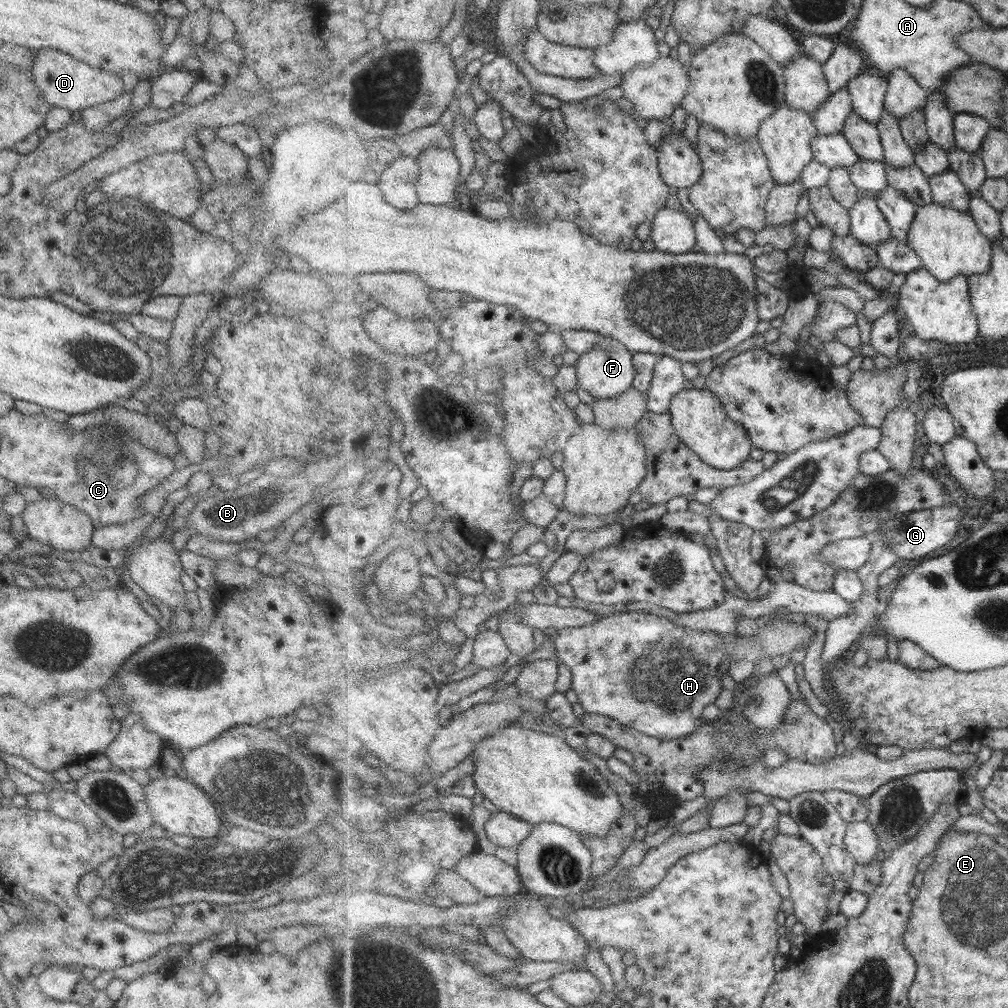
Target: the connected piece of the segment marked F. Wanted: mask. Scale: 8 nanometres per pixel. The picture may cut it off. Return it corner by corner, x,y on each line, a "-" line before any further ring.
601,337
591,350
578,357
575,362
580,388
596,399
615,398
626,392
634,384
636,366
634,353
615,337

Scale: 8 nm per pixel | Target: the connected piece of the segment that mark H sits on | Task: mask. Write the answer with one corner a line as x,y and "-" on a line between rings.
629,612
619,613
617,615
609,614
603,617
595,624
588,624
579,628
564,628
556,631
556,637
553,640
557,657
565,664
572,674
571,688
578,694
580,706
586,713
598,714
609,717
618,724
631,726
639,732
651,735
655,738
662,738
667,740
680,739
689,737
695,729
701,728
705,724
705,720
701,716
703,708
716,702
721,690
721,680
717,678
717,670
719,664
725,658
718,652
718,644
723,640
723,635
711,632
710,630
701,631
694,628
687,628
686,626
677,626
672,620
665,617
659,617
659,614
648,614
643,612

